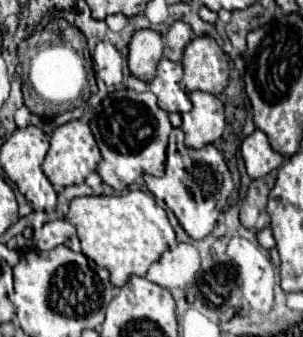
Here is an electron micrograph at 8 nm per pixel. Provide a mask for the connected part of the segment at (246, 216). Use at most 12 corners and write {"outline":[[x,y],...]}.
{"outline":[[271,174],[251,182],[241,222],[251,230],[269,226],[267,196]]}

